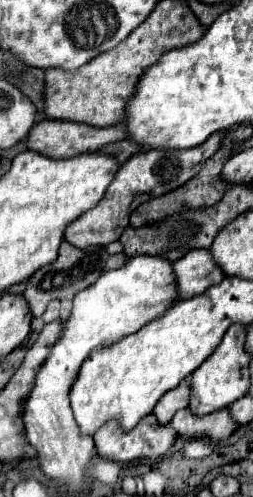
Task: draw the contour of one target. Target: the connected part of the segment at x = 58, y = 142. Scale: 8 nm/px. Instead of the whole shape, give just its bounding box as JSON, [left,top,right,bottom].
[26,120,128,158]

